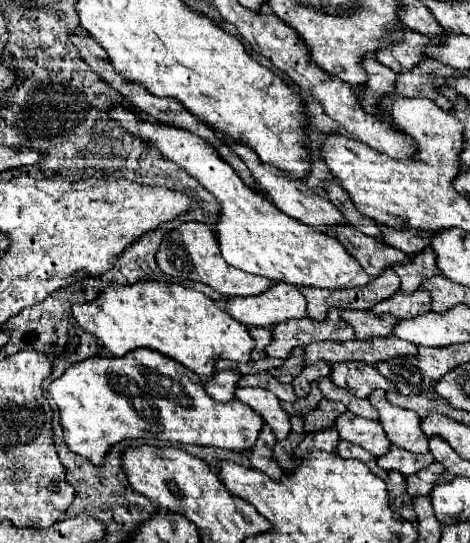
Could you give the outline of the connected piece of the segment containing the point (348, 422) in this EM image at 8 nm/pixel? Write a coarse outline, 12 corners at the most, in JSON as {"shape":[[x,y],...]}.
{"shape":[[350,411],[334,421],[340,439],[374,457],[388,451],[380,421]]}

